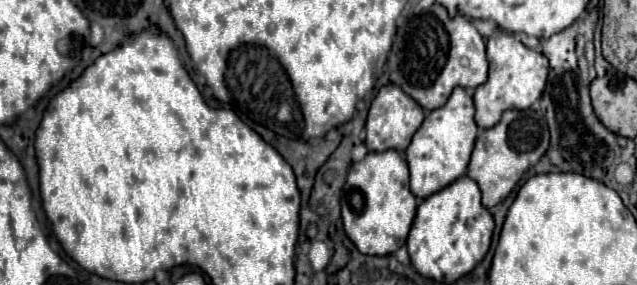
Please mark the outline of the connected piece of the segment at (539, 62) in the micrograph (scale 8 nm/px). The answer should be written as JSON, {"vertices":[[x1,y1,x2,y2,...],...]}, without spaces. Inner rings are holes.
{"vertices":[[508,32,488,36,486,48,488,48,488,62,490,62,488,80,484,84,480,84,474,92,474,104,476,104,474,118,480,128,492,128,500,120,500,114,504,110,530,108,540,98,540,94,546,86,546,76,548,76,546,56,536,50,526,48,520,40,516,40]]}

